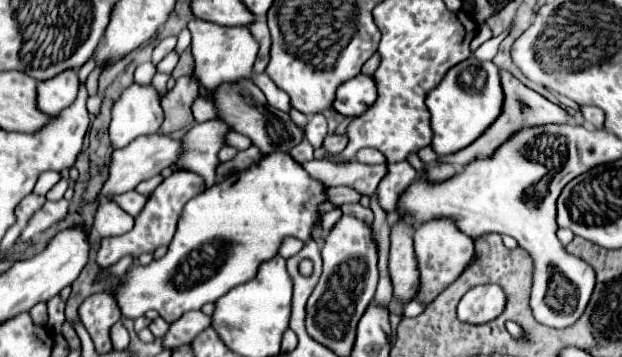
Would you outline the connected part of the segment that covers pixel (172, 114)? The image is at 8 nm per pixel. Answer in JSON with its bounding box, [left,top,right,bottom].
[159,75,199,133]

